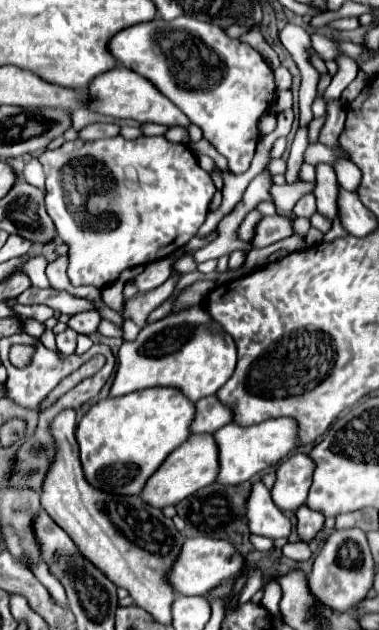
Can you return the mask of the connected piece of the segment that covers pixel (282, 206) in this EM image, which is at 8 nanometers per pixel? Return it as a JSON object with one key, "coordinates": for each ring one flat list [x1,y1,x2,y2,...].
{"coordinates":[[298,181,296,185,288,185,288,187,280,187,280,185,274,185,270,183,270,195,272,195,272,201,276,205,276,211,280,217,288,219,288,211,296,205,296,201,306,195,306,193,312,193,316,187,316,181,314,183,302,183]]}

